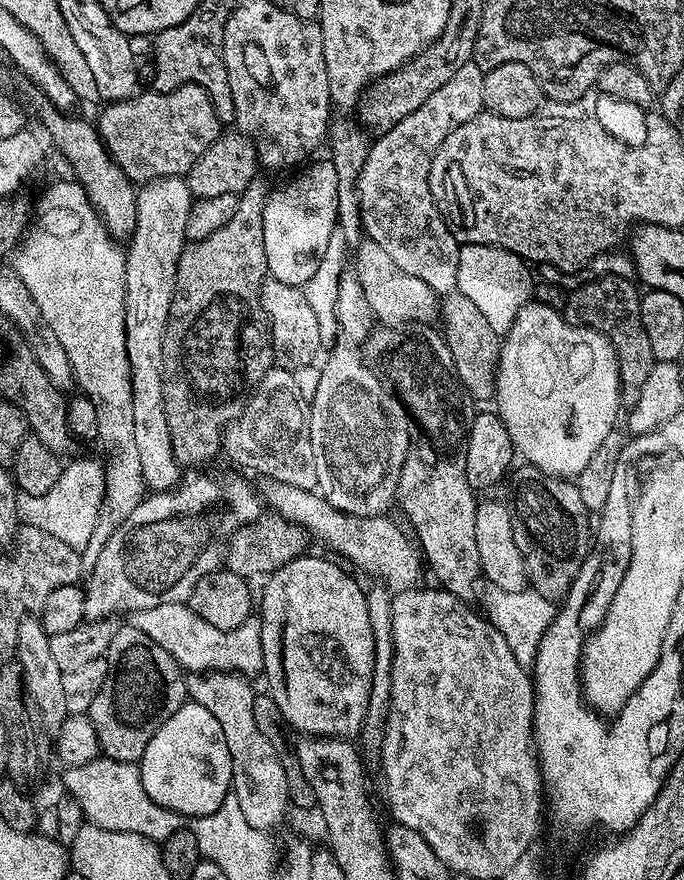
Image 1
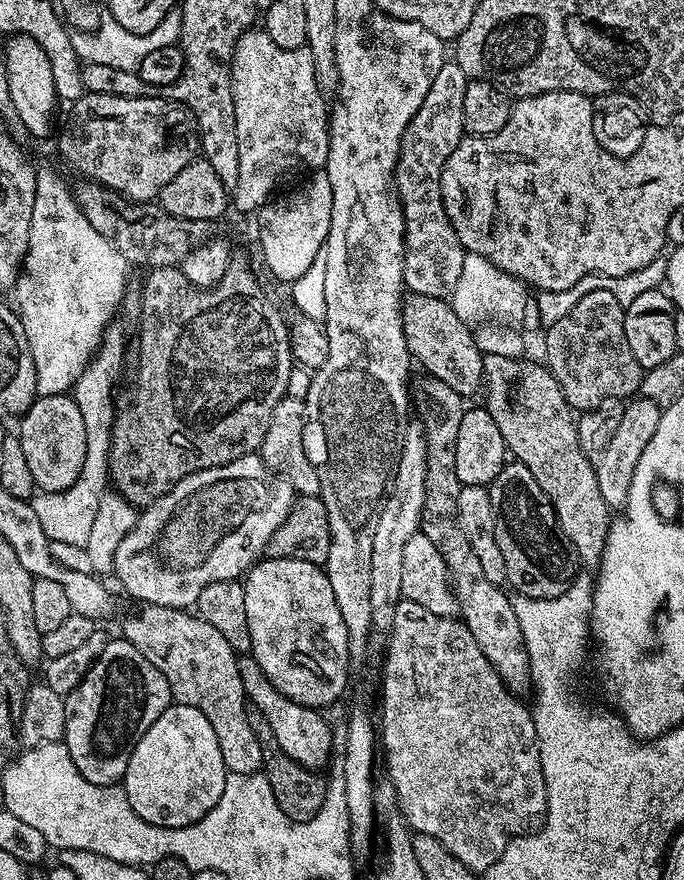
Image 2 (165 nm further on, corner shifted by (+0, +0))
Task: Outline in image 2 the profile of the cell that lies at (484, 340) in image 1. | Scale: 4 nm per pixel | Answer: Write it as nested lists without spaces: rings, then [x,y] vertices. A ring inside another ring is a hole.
[[[498,354],[485,355],[483,403],[490,418],[494,418],[494,426],[502,430],[505,449],[511,455],[513,452],[515,463],[526,466],[534,474],[534,482],[542,486],[577,561],[592,568],[588,570],[599,569],[608,537],[610,509],[602,498],[602,490],[598,490],[596,465],[582,454],[574,410],[566,402],[554,374],[543,363],[522,361]]]

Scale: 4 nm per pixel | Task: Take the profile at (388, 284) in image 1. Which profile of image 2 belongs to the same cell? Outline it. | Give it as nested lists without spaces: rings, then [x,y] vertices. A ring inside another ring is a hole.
[[[413,292],[402,300],[400,318],[411,359],[421,364],[427,375],[446,382],[459,396],[471,398],[484,383],[484,358],[476,344],[473,329],[462,322],[447,299]]]

